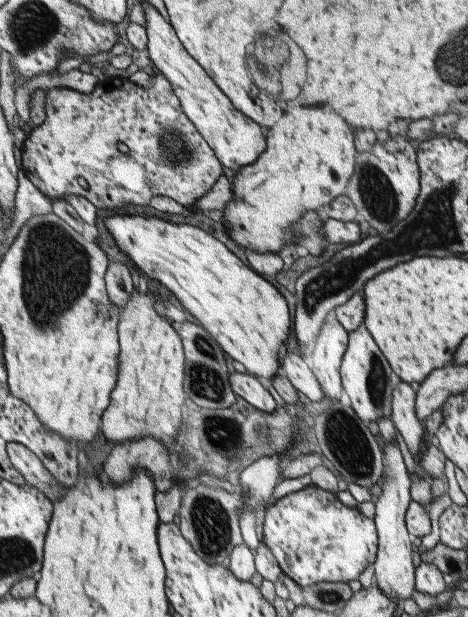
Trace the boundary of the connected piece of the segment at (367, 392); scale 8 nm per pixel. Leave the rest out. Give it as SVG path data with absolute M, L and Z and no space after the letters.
M359 327L348 333L347 350L341 360L340 374L342 387L351 398L352 408L363 421L368 423L377 421L379 417L391 417L393 390L397 388L402 379L391 371L387 359L383 357L383 353L379 351L379 347L375 345L375 341L371 339L365 327Z

